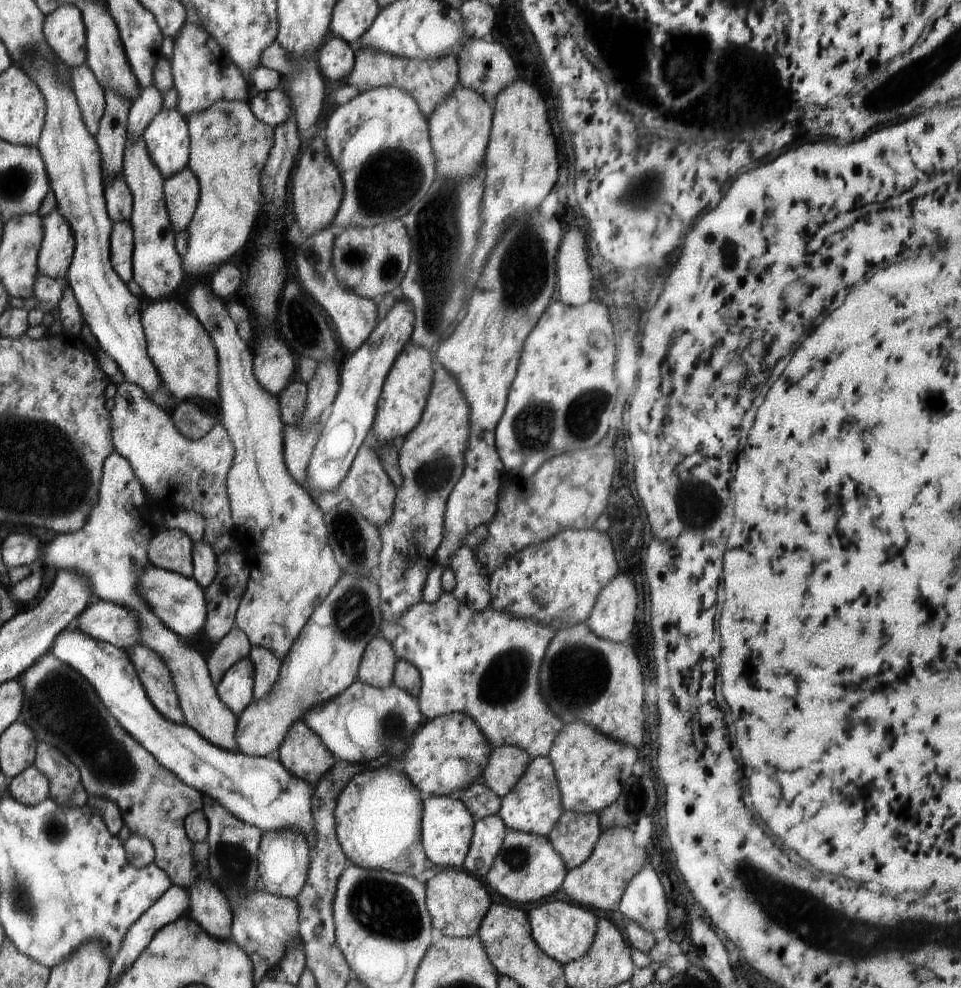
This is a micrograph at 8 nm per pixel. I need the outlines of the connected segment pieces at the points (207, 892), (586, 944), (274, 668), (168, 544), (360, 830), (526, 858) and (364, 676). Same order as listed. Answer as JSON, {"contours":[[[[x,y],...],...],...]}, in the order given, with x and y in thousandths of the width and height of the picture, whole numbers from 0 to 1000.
{"contours":[[[[205,890],[197,899],[196,927],[220,948],[237,952],[240,949],[241,925],[236,922],[233,906],[221,893]]],[[[570,911],[548,923],[556,953],[571,969],[589,976],[606,970],[614,962],[621,940],[622,928],[615,920],[591,915],[591,913]]],[[[264,654],[264,656],[260,657],[259,666],[263,671],[263,706],[268,709],[277,704],[282,699],[287,688],[289,688],[293,676],[292,668],[285,664],[281,658],[271,656],[271,654]]],[[[175,534],[164,536],[156,548],[155,565],[162,575],[200,585],[200,557],[202,551],[196,540],[185,534]]],[[[410,774],[381,778],[368,784],[354,803],[348,819],[351,849],[365,874],[437,887],[443,881],[438,851],[440,810],[437,801]]],[[[528,839],[518,866],[503,892],[531,913],[543,916],[560,913],[564,909],[579,905],[583,899],[586,899],[590,883],[585,867],[578,862],[569,846]]],[[[393,642],[381,653],[371,687],[386,695],[401,697],[409,692],[413,667],[408,653]]]]}

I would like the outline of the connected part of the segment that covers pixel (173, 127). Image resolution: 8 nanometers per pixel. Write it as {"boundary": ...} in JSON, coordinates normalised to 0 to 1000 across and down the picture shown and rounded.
{"boundary":[[[185,110],[166,111],[148,137],[157,161],[172,182],[197,168],[197,130]]]}

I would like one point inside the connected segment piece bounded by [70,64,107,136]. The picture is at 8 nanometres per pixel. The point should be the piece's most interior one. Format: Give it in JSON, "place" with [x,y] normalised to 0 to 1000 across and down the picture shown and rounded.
{"place":[94,95]}

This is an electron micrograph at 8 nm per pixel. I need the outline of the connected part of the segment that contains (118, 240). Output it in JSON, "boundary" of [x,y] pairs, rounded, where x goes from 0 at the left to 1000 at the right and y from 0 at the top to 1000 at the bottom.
{"boundary":[[[135,224],[118,225],[117,269],[122,278],[132,287],[137,283],[137,229]]]}

